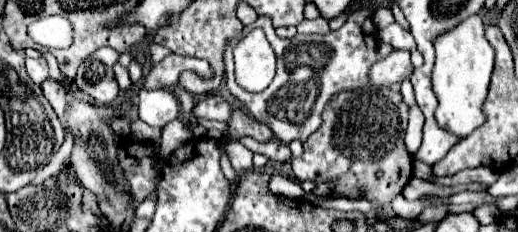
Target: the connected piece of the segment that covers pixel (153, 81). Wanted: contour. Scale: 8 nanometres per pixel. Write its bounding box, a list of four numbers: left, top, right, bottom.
[146,55,214,89]

